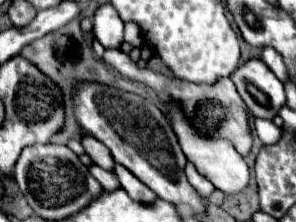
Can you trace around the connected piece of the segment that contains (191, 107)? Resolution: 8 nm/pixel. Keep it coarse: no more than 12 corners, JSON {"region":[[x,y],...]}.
{"region":[[105,49],[103,61],[181,101],[193,127],[251,149],[249,111],[231,79],[197,85],[139,69],[127,53]]}

